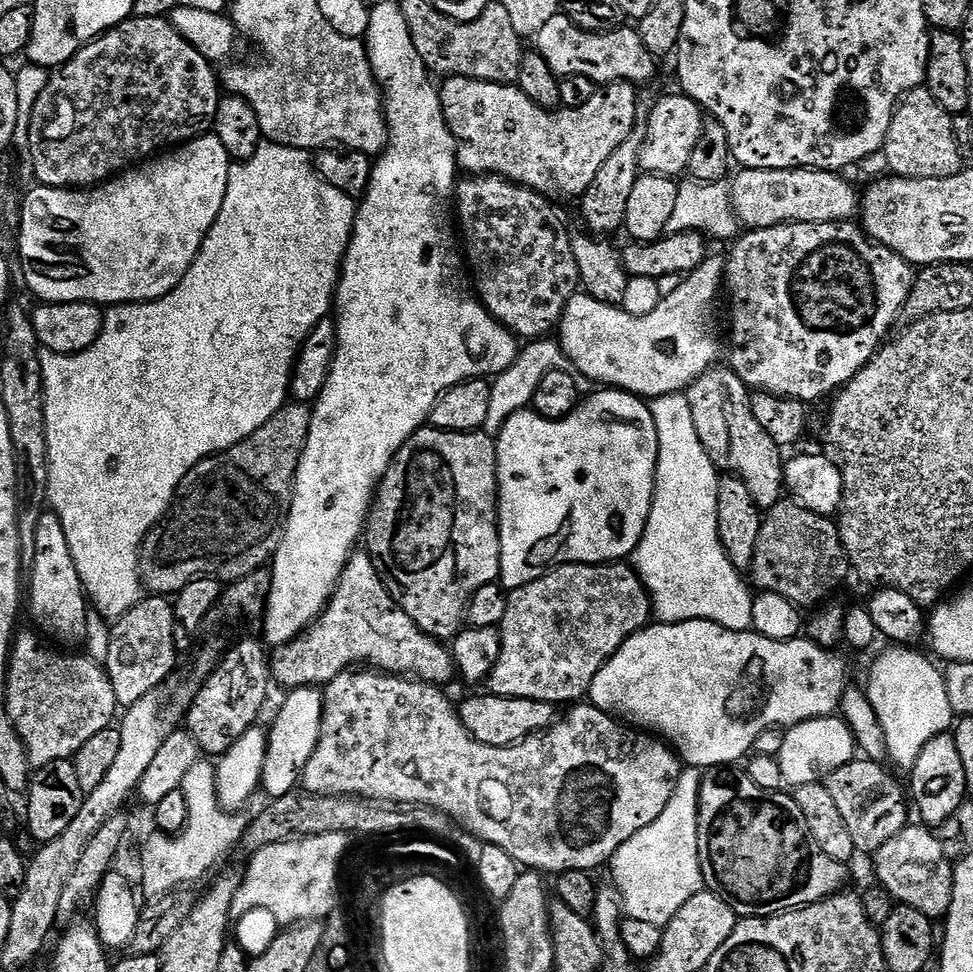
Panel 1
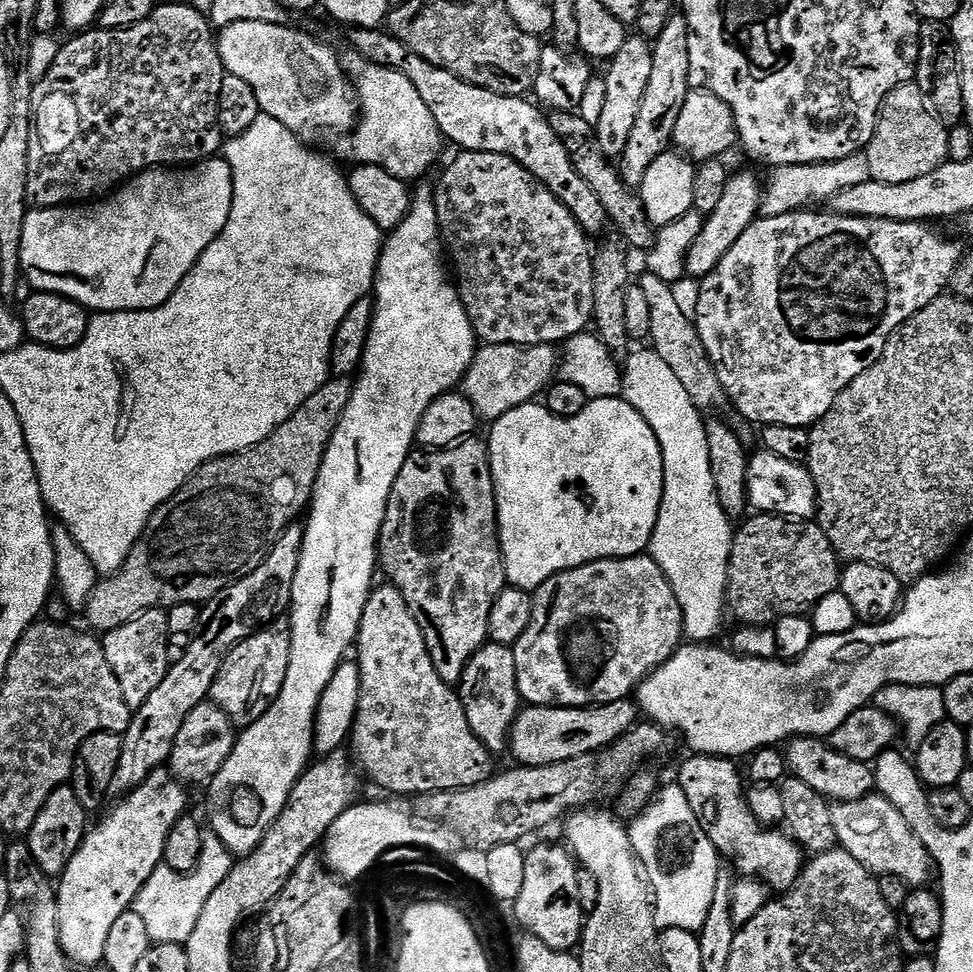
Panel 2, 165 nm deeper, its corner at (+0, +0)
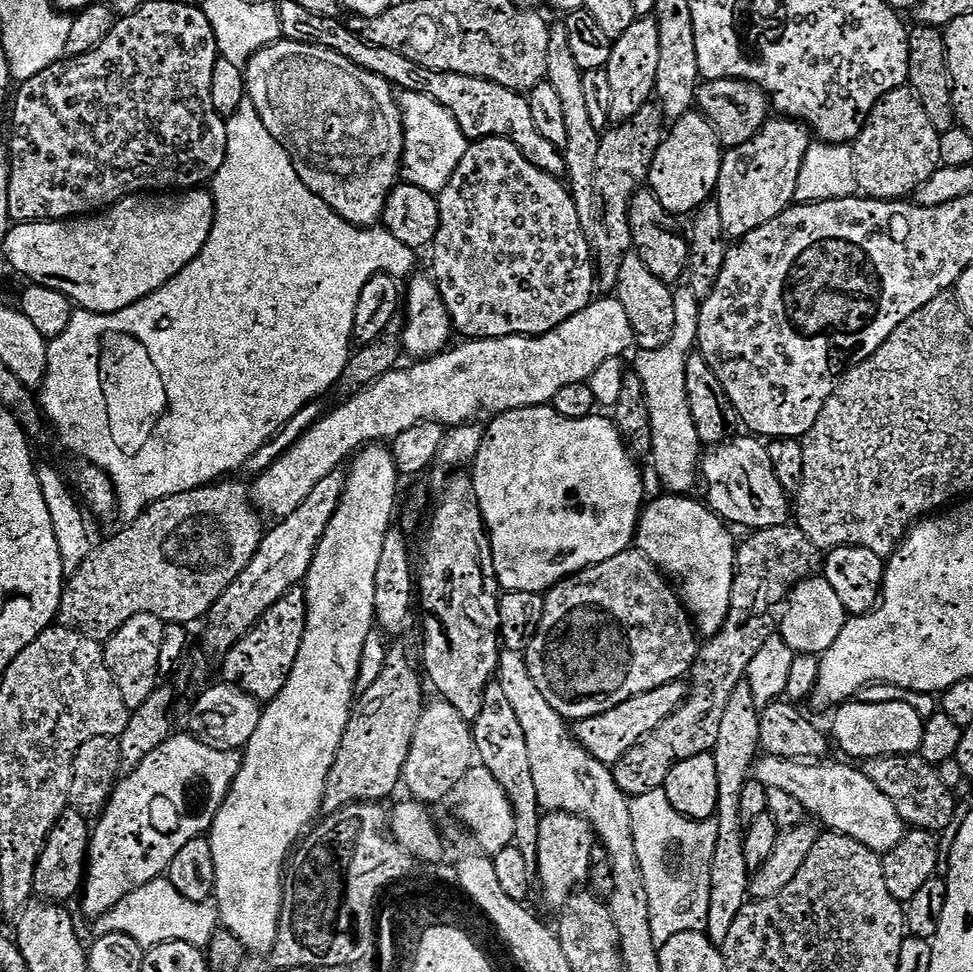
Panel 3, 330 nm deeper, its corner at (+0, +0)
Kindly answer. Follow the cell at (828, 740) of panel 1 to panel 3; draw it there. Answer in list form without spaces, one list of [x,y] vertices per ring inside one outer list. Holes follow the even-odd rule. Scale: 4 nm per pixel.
[[[881,700],[877,704],[849,702],[839,705],[834,715],[836,717],[832,720],[830,732],[834,737],[835,747],[837,744],[846,755],[853,756],[848,757],[853,761],[879,760],[881,756],[910,756],[919,753],[922,746],[924,720],[918,714],[918,710],[914,710],[914,706],[906,702],[897,700]]]

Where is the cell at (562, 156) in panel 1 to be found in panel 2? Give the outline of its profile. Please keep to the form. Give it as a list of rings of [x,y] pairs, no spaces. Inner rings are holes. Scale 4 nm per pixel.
[[[629,38],[607,65],[608,73],[603,77],[606,82],[606,106],[602,109],[602,118],[598,118],[594,126],[602,154],[619,158],[626,150],[626,141],[634,131],[634,118],[638,118],[638,109],[642,106],[652,67],[652,44],[643,38]]]

